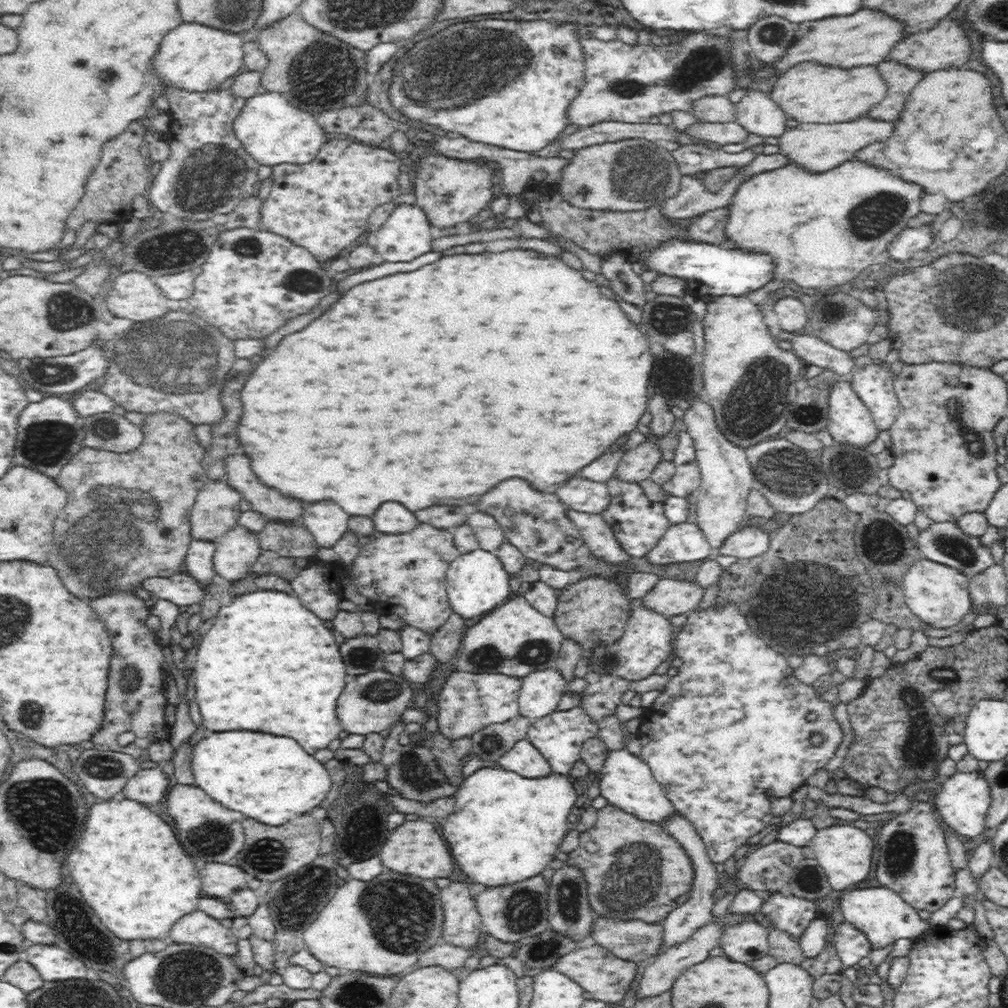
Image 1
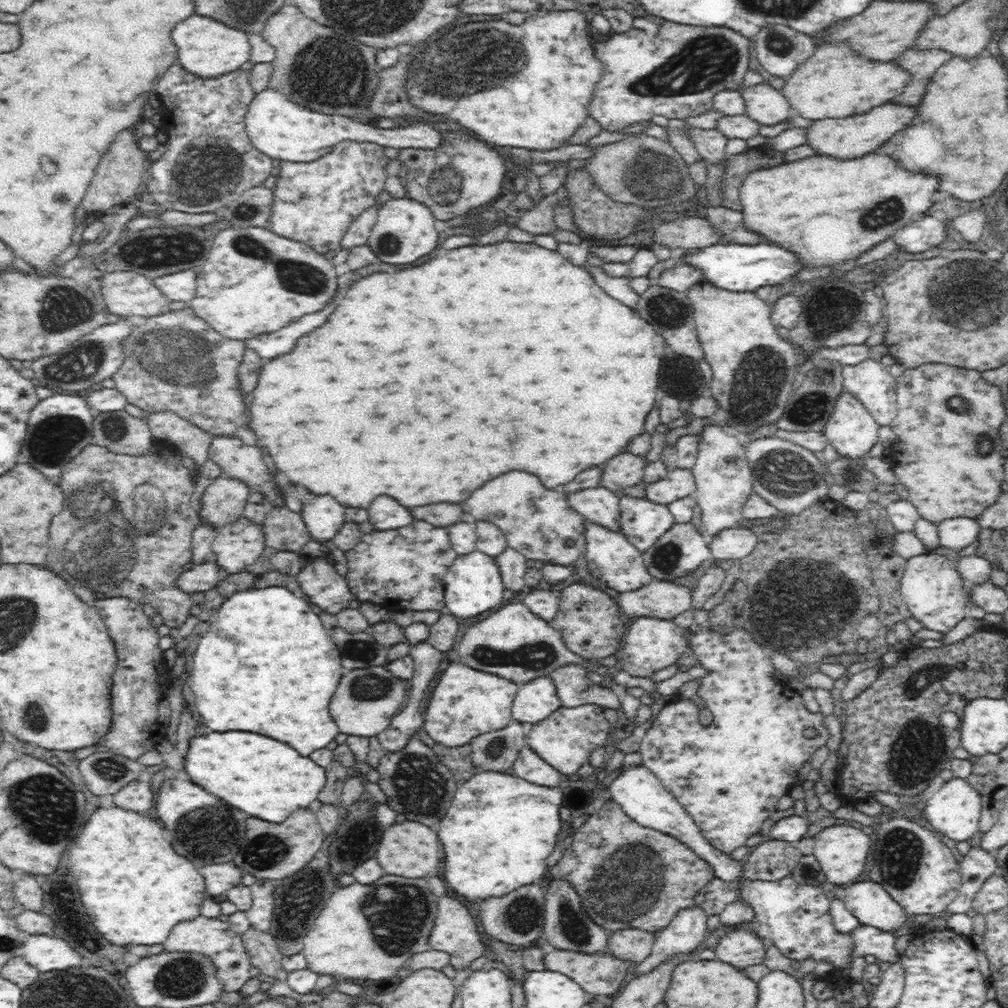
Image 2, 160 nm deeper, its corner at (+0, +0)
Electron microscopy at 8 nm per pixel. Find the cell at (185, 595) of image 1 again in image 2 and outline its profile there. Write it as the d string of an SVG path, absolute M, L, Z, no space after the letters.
M214 562L204 565L196 565L192 570L185 570L176 578L174 586L188 596L202 594L220 585L220 568Z

